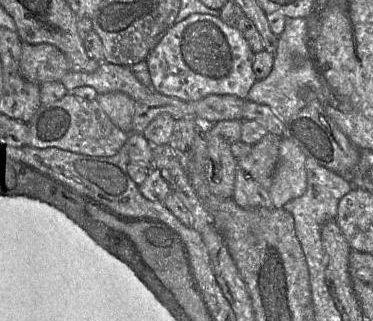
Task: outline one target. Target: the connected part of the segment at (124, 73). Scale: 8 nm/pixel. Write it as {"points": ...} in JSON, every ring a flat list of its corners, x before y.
{"points":[[101,62,95,72,85,73,69,70,60,80,70,93,80,86,93,87,98,94,122,92,134,102,144,99,152,92,135,77,130,67]]}

